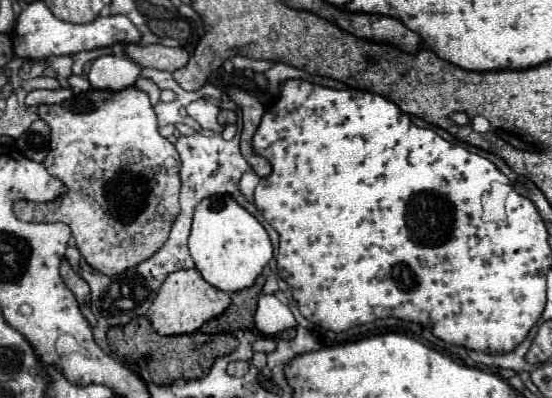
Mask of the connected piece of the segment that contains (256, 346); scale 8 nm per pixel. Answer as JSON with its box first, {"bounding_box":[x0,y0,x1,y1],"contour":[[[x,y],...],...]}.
{"bounding_box":[253,337,275,353],"contour":[[[259,337],[253,343],[253,351],[261,351],[261,353],[273,353],[275,351],[275,339],[273,337]]]}

